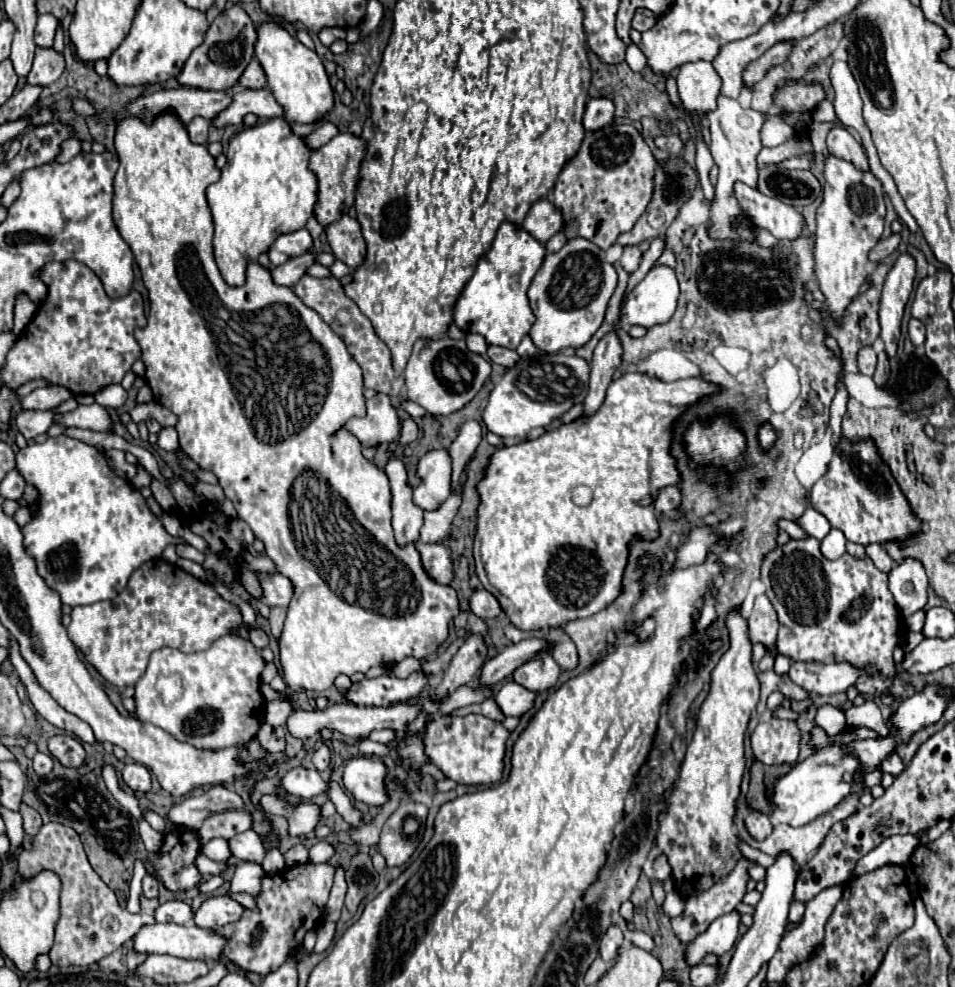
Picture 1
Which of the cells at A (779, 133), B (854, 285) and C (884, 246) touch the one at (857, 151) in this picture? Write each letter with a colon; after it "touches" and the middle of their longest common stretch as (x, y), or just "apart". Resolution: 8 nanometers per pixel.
A: apart
B: touches (849, 162)
C: apart

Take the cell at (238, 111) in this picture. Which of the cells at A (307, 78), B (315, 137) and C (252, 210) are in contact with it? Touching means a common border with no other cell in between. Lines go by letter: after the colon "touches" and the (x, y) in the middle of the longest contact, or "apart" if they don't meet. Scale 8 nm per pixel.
A: touches (276, 100)
B: apart
C: touches (272, 117)

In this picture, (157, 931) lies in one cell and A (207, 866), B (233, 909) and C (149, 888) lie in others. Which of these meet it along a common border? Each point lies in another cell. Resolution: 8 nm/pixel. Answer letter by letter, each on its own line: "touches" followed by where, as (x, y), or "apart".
A: apart
B: touches (204, 927)
C: apart

